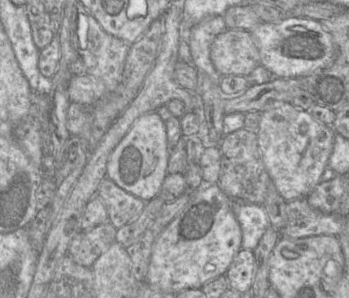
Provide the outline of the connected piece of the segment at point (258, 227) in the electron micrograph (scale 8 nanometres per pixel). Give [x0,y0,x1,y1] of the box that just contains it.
[232,201,271,251]

